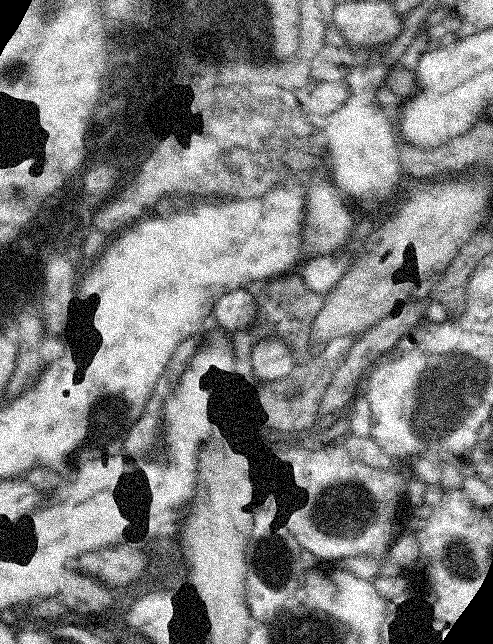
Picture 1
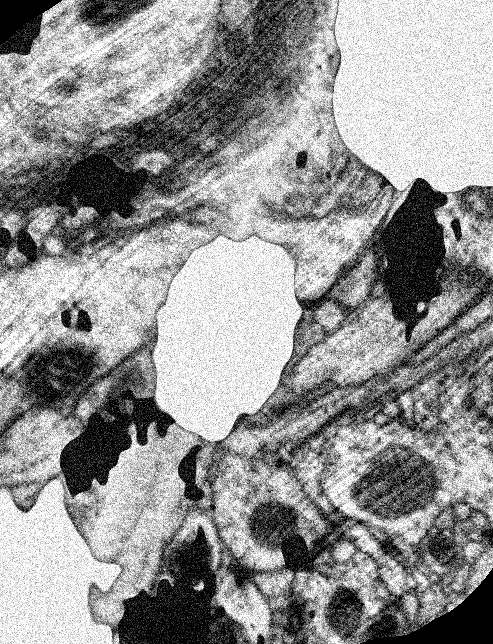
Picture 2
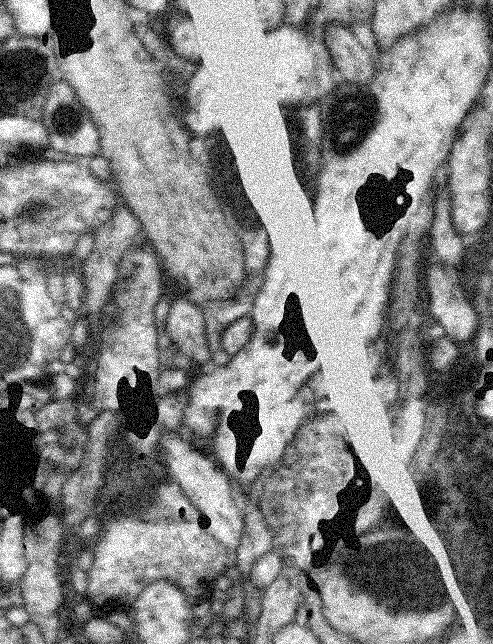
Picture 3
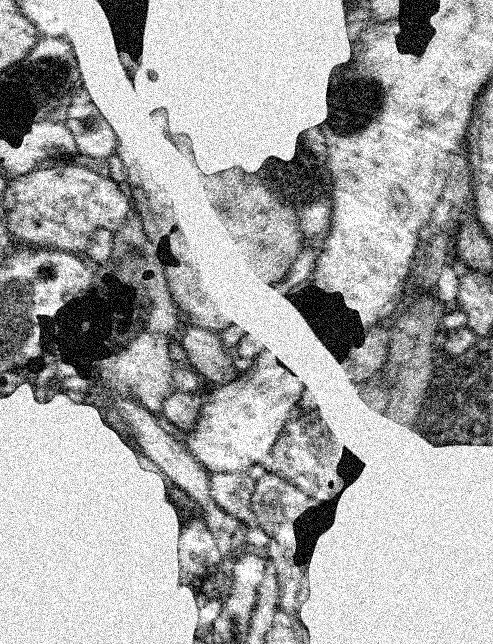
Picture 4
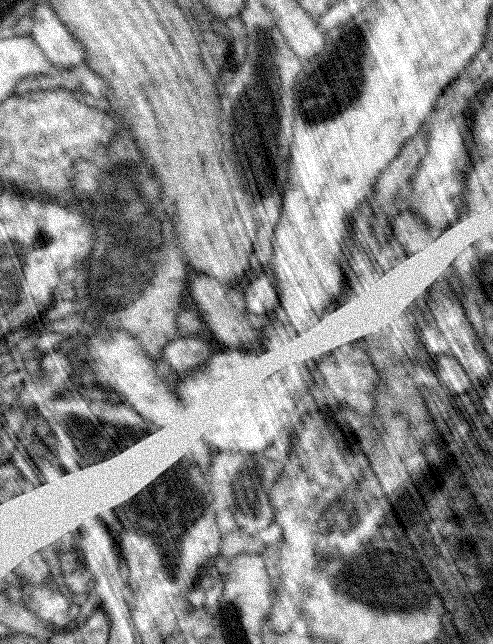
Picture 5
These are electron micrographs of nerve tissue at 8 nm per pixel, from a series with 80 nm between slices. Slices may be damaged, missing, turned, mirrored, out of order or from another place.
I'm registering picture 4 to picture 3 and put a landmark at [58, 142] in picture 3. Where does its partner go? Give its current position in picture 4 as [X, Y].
[79, 149]

